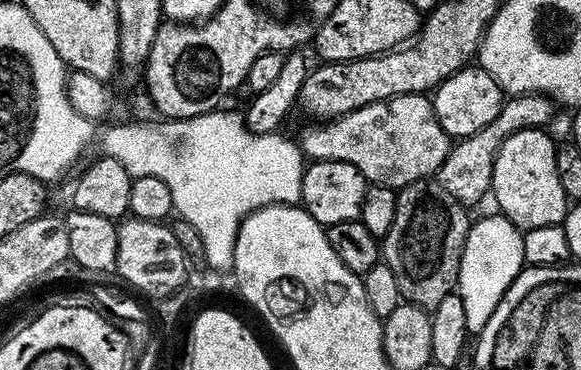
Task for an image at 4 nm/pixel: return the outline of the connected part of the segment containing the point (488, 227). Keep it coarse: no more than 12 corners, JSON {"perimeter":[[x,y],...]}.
{"perimeter":[[501,213],[471,224],[456,291],[482,332],[522,272],[523,232]]}

